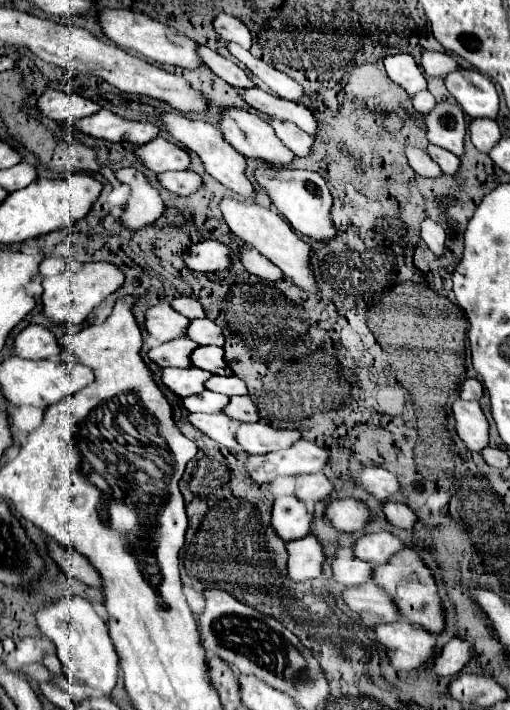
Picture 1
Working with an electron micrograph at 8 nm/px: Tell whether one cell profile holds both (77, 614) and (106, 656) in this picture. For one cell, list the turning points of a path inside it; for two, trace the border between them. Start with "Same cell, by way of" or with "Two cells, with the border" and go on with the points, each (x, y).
Same cell, by way of (90, 635)

